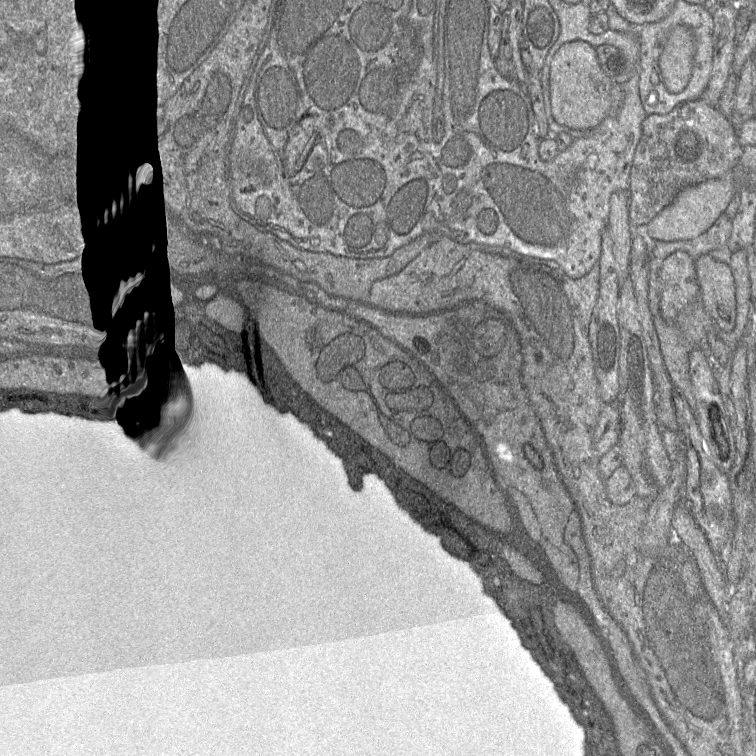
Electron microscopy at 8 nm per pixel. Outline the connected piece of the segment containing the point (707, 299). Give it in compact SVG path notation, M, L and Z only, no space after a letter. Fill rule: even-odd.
M709 254L697 258L695 265L704 308L722 329L732 330L736 321L736 299L730 266Z

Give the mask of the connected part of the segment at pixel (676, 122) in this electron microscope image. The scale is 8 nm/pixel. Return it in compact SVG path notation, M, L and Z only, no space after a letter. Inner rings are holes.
M704 100L680 103L667 114L648 114L630 172L632 226L645 227L685 187L729 174L739 164L742 150L728 118Z

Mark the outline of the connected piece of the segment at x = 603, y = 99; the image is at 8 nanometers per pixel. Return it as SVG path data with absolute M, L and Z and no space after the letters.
M584 40L565 42L553 56L550 66L550 99L557 123L574 129L593 129L608 115L613 80L603 71L596 47Z

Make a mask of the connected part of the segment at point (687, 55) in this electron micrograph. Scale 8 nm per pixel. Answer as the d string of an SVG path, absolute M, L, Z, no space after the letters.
M684 25L675 26L659 58L659 69L666 89L682 92L691 78L695 40L692 31Z

